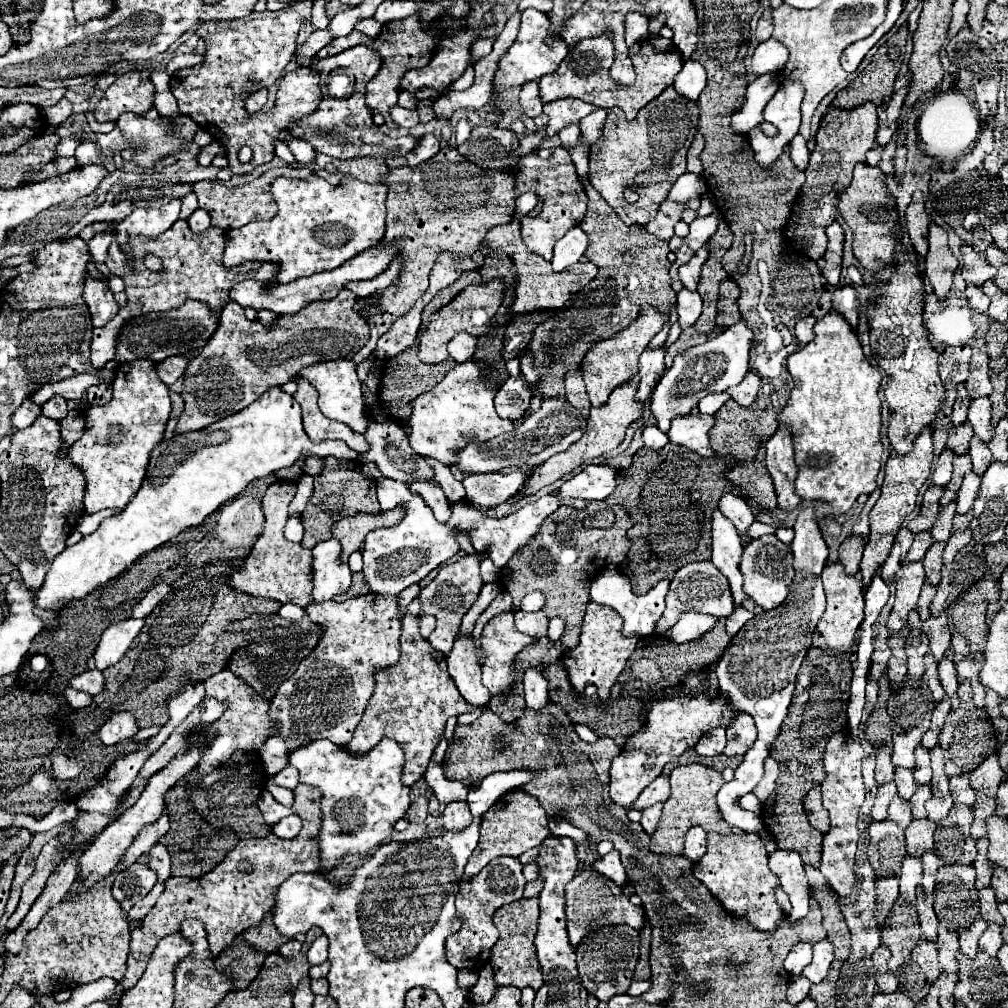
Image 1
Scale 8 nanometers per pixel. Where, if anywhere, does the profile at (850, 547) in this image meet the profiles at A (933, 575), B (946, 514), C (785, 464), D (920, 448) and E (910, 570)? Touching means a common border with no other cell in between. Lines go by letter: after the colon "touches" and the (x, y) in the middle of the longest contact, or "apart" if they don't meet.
A: apart
B: apart
C: apart
D: touches (861, 555)
E: apart

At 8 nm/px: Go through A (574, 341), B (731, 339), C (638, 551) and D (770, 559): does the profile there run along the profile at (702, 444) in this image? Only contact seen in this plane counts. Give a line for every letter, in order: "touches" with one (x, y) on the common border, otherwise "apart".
A: apart
B: touches (674, 418)
C: touches (690, 449)
D: apart

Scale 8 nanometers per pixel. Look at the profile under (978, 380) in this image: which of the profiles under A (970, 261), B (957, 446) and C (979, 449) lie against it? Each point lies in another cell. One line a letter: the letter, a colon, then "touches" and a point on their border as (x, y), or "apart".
A: apart
B: apart
C: apart

